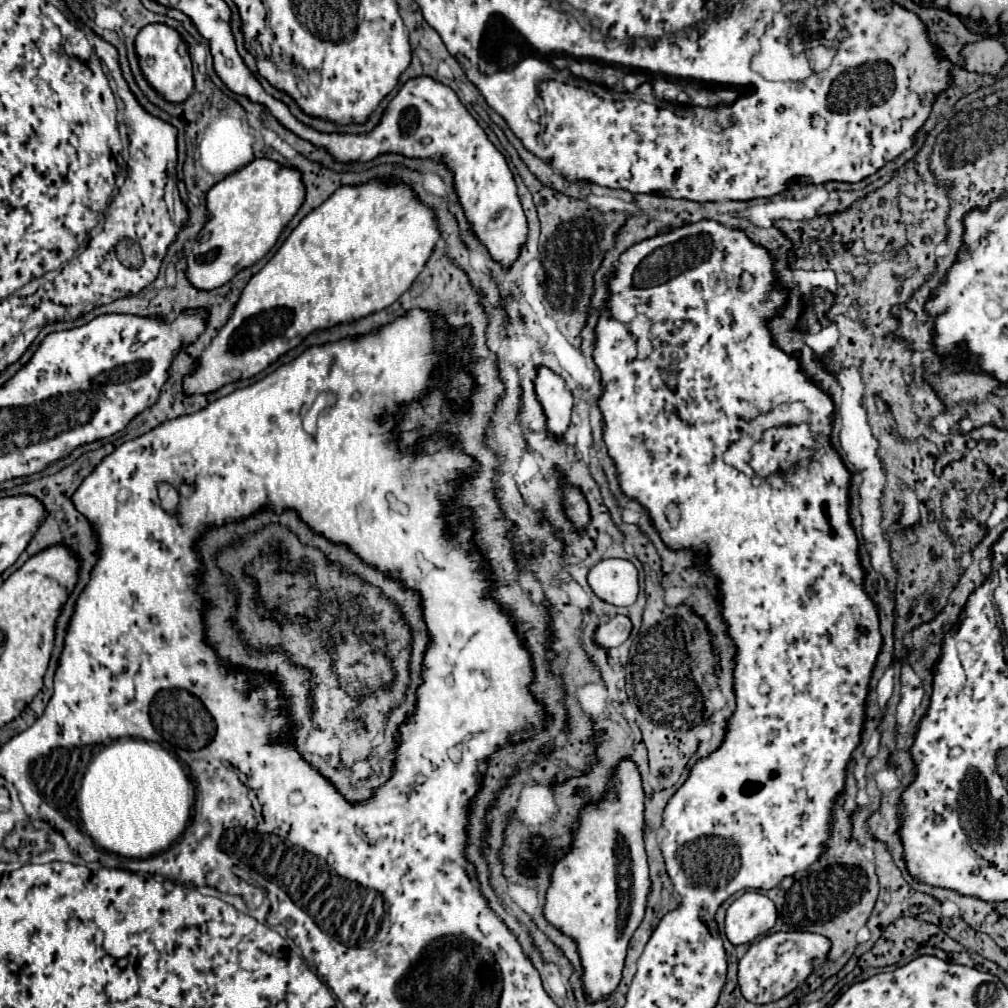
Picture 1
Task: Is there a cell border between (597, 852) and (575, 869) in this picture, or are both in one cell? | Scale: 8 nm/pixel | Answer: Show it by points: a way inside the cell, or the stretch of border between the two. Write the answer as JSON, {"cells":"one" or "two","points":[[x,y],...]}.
{"cells":"one","points":[[588,861]]}

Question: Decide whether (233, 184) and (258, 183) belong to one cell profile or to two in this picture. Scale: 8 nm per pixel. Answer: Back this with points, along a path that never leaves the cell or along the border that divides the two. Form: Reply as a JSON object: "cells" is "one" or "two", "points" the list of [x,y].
{"cells":"one","points":[[245,182]]}

